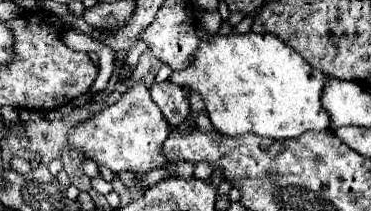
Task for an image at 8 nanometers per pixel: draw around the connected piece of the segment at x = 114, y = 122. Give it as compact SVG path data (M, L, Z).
M134 81L132 87L112 107L104 107L94 117L72 127L68 133L68 145L82 159L92 159L98 165L110 167L114 173L120 173L124 169L148 173L154 167L176 165L176 161L172 161L170 157L166 159L164 155L162 143L166 141L166 137L168 137L168 123L162 111L152 101L144 81Z

